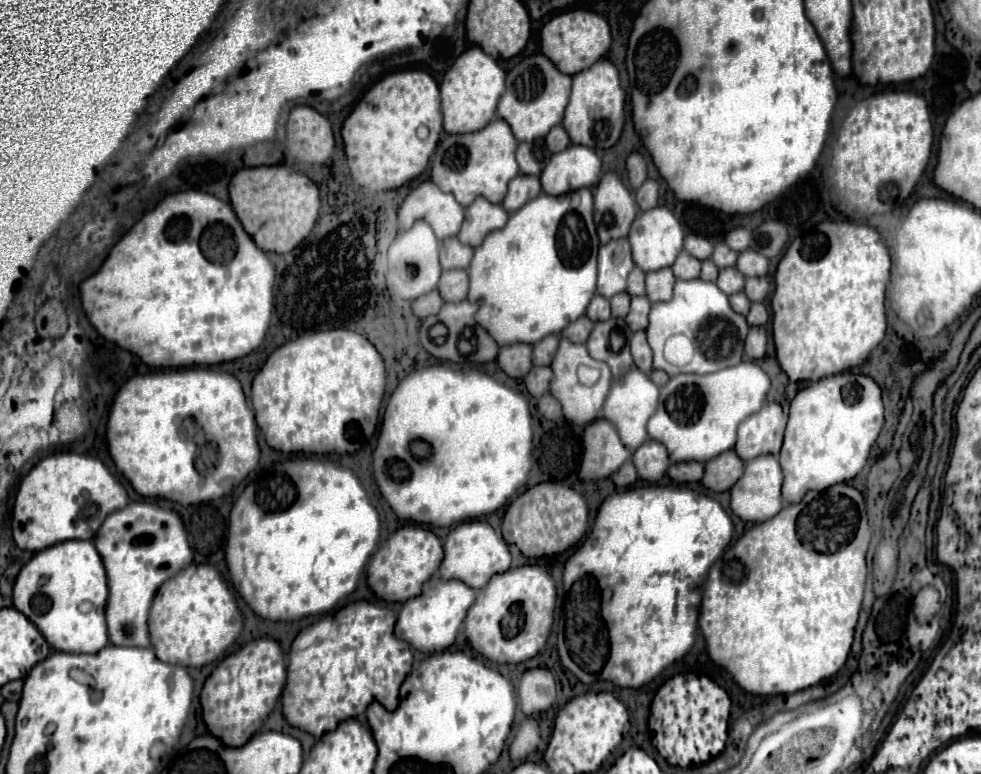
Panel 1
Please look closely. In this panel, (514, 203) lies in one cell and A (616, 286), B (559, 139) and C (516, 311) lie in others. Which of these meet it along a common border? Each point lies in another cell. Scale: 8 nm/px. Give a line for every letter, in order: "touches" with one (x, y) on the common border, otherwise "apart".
A: apart
B: apart
C: touches (525, 203)

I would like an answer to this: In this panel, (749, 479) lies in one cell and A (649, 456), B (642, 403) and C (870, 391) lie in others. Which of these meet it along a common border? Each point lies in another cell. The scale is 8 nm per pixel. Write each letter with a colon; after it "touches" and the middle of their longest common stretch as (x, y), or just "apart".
A: apart
B: apart
C: touches (782, 479)

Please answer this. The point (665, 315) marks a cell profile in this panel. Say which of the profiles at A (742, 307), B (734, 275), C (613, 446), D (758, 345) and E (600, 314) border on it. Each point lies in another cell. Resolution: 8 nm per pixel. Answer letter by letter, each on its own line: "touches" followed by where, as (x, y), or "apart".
A: touches (733, 308)
B: touches (721, 289)
C: apart
D: touches (744, 342)
E: apart

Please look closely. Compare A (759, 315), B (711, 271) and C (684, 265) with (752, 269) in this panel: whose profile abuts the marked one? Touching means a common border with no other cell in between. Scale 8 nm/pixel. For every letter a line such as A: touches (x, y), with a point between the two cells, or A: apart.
A: apart
B: apart
C: apart

